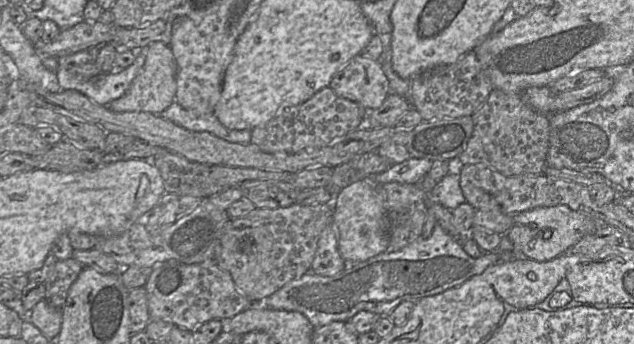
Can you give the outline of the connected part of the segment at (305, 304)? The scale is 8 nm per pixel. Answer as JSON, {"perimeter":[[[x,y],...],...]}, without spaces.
{"perimeter":[[[436,222],[432,234],[426,239],[419,237],[399,251],[384,252],[363,262],[347,264],[342,272],[332,277],[309,271],[265,298],[263,305],[276,310],[300,312],[314,328],[333,321],[347,322],[363,310],[380,317],[387,316],[403,301],[418,302],[483,273],[489,266],[500,262],[499,251],[473,258],[464,251],[458,239],[446,233]]]}

